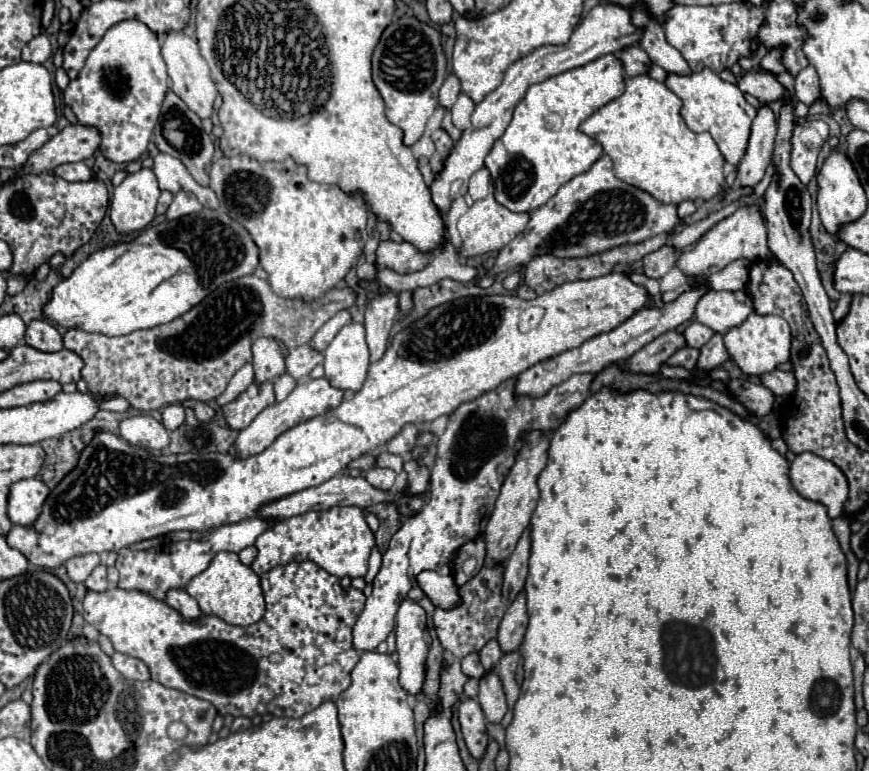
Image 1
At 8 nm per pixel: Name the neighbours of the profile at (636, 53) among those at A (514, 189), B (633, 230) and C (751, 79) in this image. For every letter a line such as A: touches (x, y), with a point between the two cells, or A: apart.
A: touches (621, 64)
B: apart
C: apart

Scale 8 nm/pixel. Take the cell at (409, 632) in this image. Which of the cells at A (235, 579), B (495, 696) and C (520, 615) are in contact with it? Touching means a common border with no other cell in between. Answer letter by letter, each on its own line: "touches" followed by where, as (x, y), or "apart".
A: apart
B: apart
C: apart

